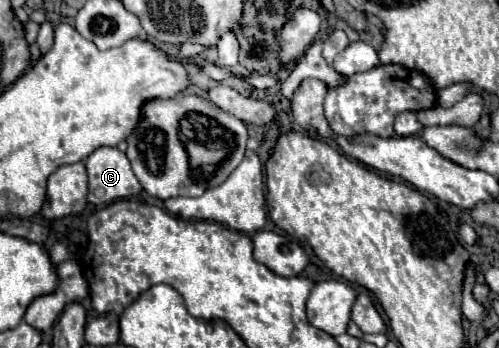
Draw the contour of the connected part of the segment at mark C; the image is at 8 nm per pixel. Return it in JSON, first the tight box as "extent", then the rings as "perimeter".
{"extent":[84,147,142,205],"perimeter":[[[98,147],[84,163],[90,181],[88,201],[92,205],[106,205],[142,191],[126,153],[116,147]]]}

